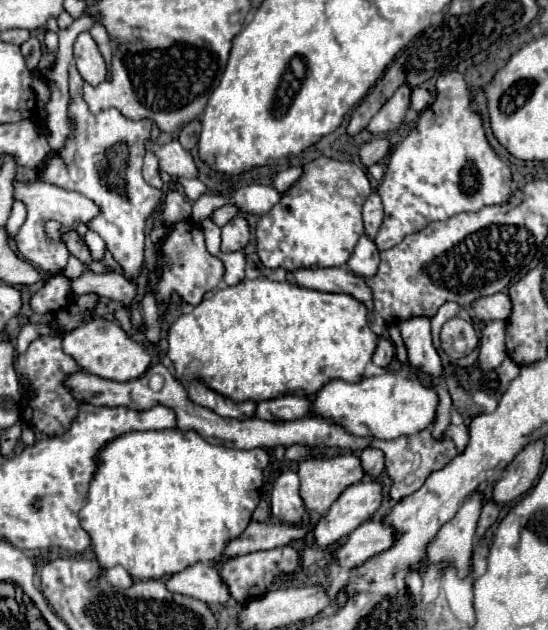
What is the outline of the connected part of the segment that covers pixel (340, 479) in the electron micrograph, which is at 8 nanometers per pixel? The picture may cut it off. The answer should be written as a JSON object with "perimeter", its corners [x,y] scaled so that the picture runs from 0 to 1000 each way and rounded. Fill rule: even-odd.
{"perimeter":[[[620,719],[609,725],[566,725],[544,737],[544,754],[547,754],[547,789],[566,811],[595,814],[602,802],[624,786],[624,779],[646,767],[653,767],[664,757],[657,725],[646,719]]]}

